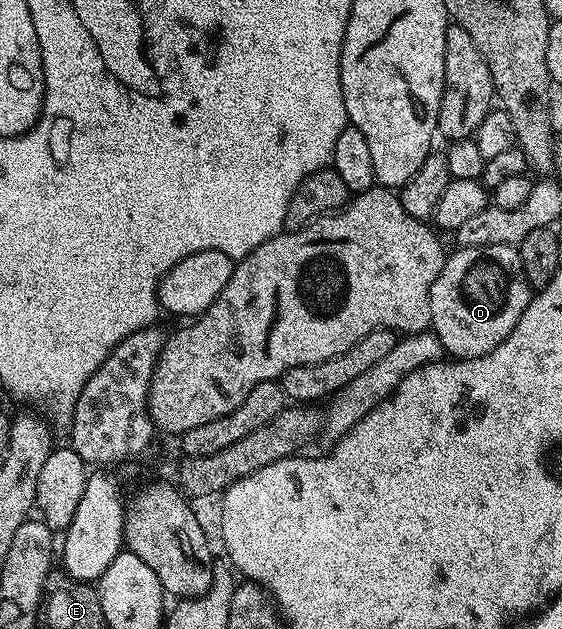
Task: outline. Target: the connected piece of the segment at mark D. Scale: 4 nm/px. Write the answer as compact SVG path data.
M507 244L463 246L454 251L446 257L435 284L431 284L431 330L441 341L442 351L454 359L487 356L500 342L507 340L531 297L521 252L517 246Z

